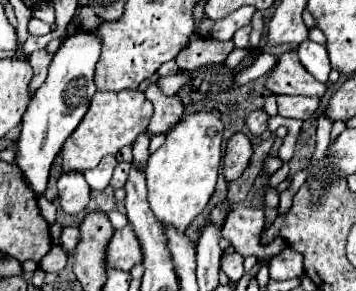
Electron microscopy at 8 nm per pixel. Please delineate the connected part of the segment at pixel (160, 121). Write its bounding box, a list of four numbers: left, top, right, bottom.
[145,83,183,137]

